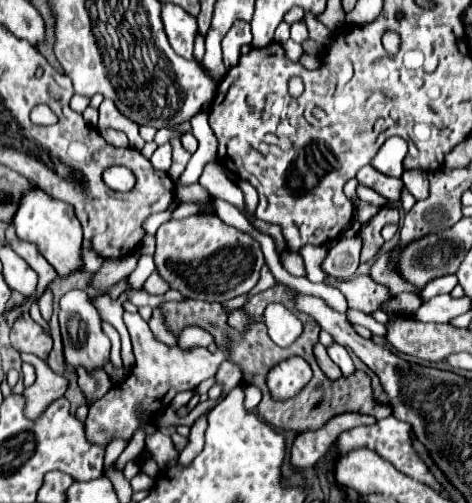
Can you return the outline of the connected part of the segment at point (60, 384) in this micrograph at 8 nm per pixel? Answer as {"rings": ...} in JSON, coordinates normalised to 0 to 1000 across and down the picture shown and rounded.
{"rings":[[[42,702],[49,720],[64,720],[76,732],[76,759],[51,775],[55,787],[55,827],[81,831],[110,795],[131,791],[144,771],[144,751],[114,744],[89,716],[72,704]]]}

